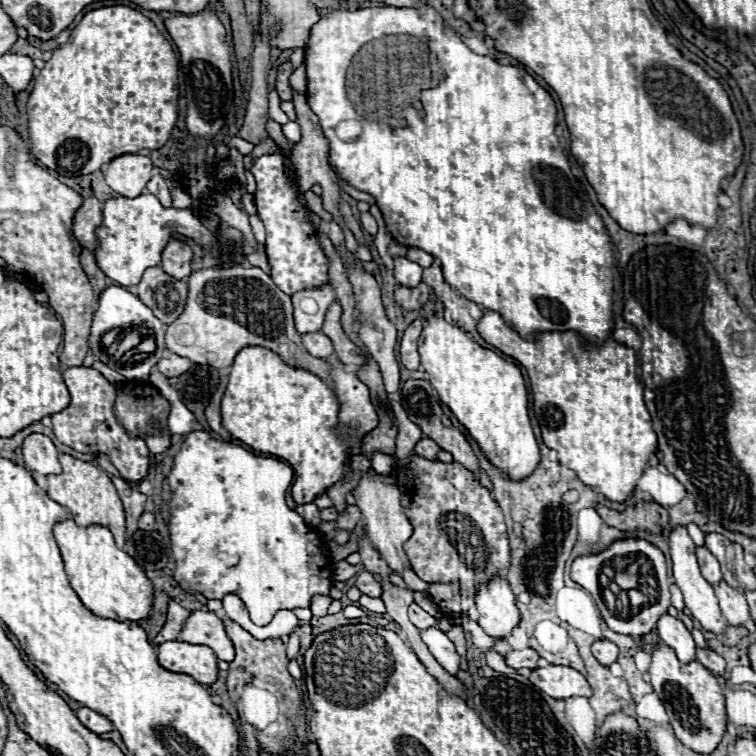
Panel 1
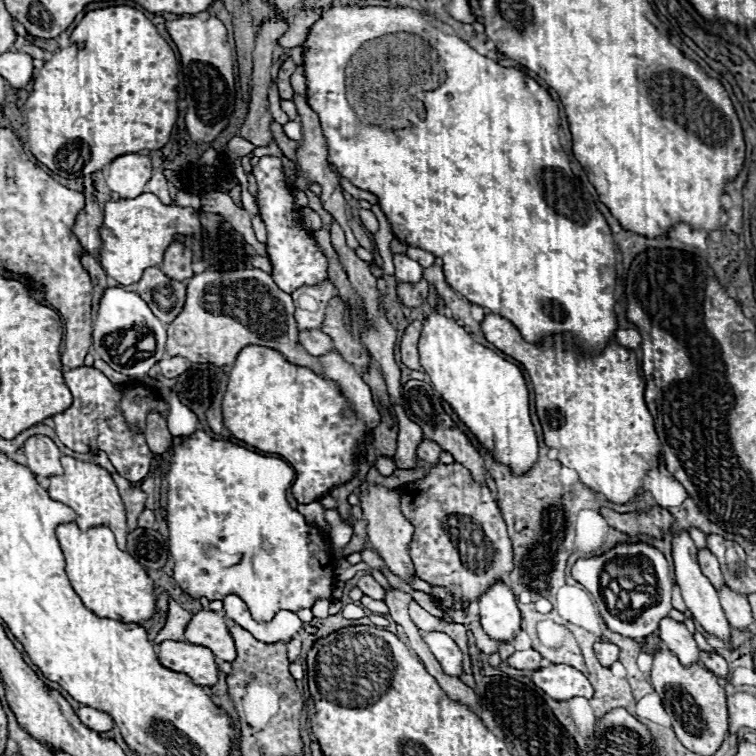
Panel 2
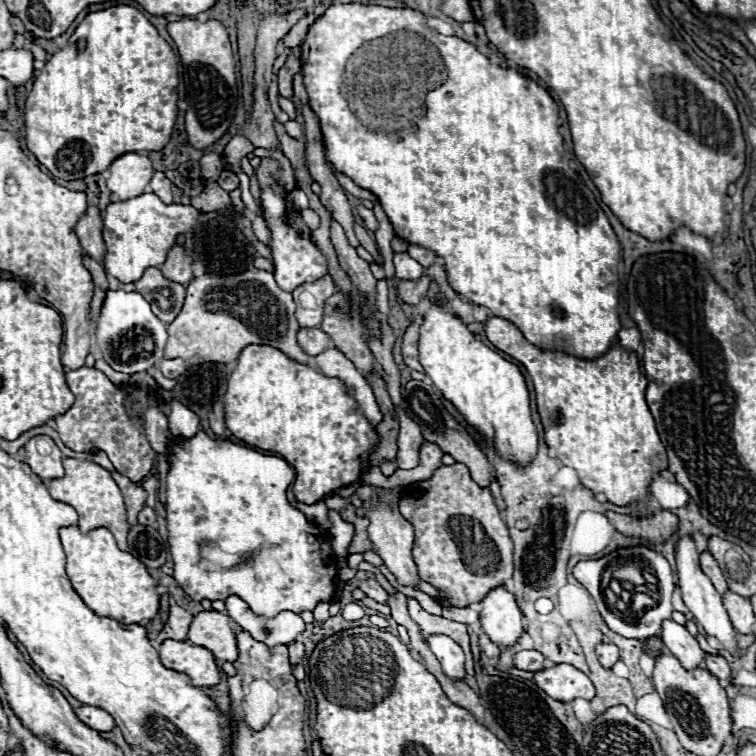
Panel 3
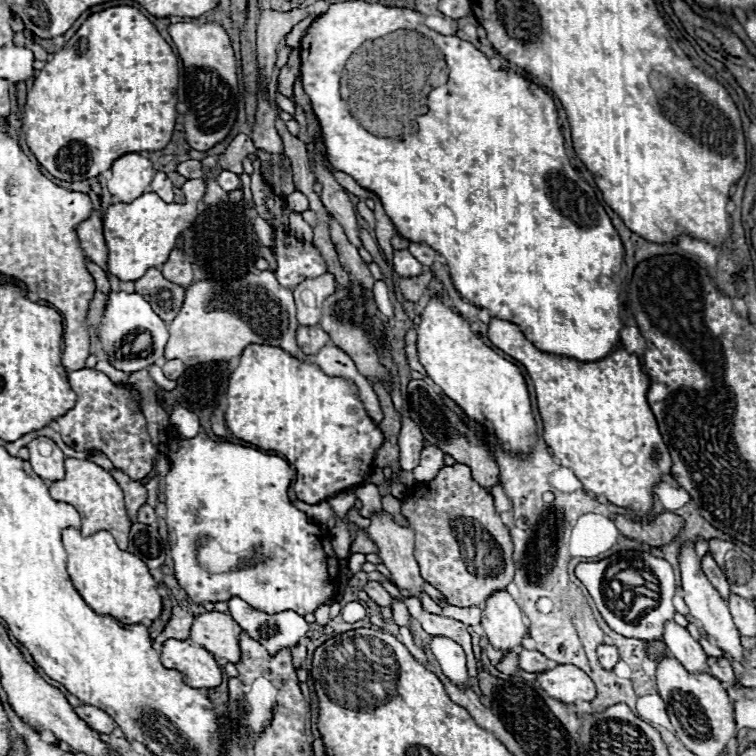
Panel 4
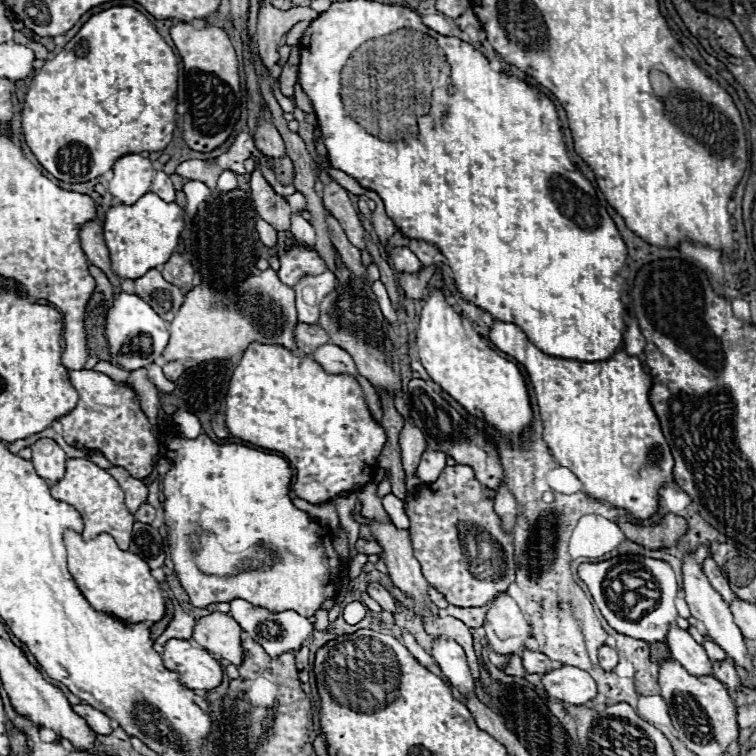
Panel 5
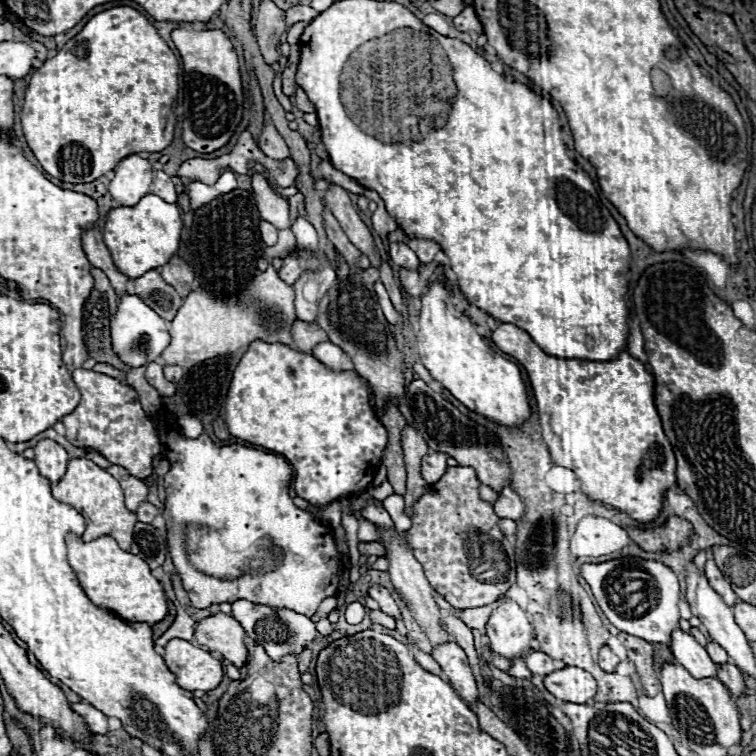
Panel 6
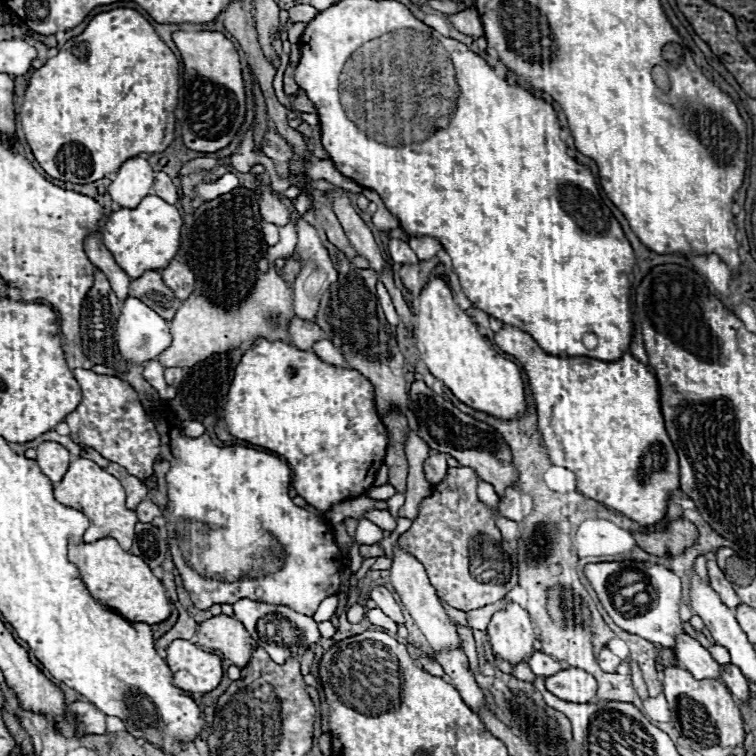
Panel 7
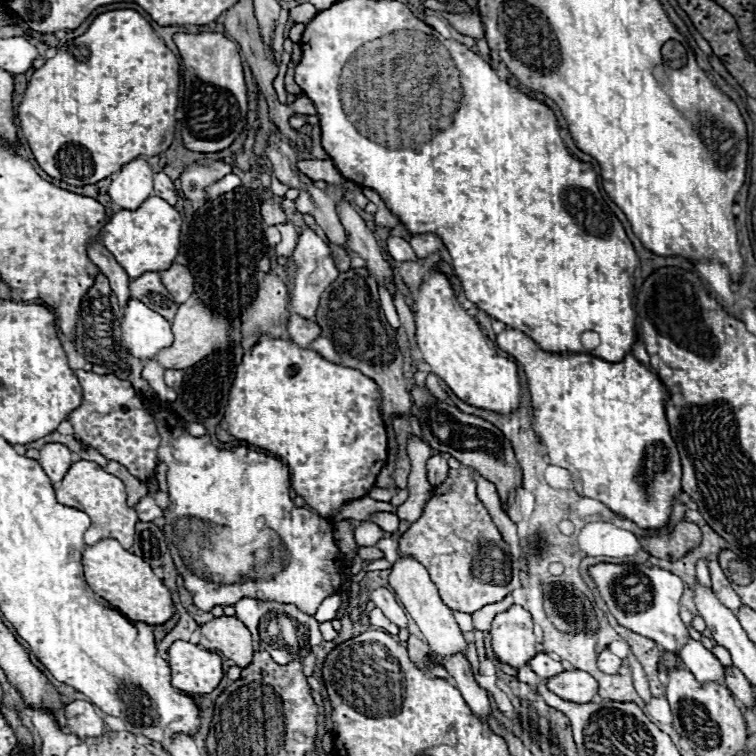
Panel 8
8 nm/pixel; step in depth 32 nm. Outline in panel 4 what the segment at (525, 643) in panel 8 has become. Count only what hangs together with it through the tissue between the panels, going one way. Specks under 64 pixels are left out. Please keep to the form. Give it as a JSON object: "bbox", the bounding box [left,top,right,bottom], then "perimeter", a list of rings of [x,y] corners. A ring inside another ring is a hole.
{"bbox":[482,590,528,652],"perimeter":[[[506,590],[496,592],[486,600],[482,628],[490,644],[500,652],[520,648],[522,640],[528,636],[524,614]]]}

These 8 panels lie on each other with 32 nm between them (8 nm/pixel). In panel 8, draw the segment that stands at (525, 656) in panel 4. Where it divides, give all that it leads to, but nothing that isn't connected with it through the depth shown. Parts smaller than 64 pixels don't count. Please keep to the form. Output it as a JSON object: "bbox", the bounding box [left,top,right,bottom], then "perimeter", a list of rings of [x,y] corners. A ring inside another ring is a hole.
{"bbox":[530,652,562,678],"perimeter":[[[538,652],[532,660],[530,660],[530,668],[540,676],[540,678],[550,678],[550,676],[556,676],[558,672],[562,672],[562,662],[550,658],[548,654],[544,652]]]}

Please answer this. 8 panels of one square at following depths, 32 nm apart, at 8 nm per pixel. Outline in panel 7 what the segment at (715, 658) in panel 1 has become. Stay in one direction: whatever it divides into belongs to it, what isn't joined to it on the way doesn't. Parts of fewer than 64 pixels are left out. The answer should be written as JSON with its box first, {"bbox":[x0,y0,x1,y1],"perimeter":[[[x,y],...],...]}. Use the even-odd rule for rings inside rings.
{"bbox":[722,664,750,702],"perimeter":[[[734,664],[722,666],[722,682],[728,686],[728,690],[732,692],[732,696],[736,700],[740,700],[740,702],[748,702],[750,700],[748,680],[744,678],[744,674]]]}

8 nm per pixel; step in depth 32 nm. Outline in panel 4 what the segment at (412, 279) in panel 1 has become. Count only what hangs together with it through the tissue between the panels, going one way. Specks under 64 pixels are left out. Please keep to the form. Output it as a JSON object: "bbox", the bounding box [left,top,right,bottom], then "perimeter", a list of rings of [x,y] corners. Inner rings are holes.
{"bbox":[394,250,422,276],"perimeter":[[[394,250],[394,272],[400,276],[418,276],[422,274],[422,264],[408,250]]]}

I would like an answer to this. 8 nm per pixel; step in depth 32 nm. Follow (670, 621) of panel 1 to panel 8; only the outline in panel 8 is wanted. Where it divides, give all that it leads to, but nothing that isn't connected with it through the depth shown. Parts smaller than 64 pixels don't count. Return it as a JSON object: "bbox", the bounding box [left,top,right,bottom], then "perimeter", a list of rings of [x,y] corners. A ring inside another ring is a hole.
{"bbox":[680,640,724,684],"perimeter":[[[688,640],[688,644],[680,650],[680,660],[682,666],[686,670],[690,670],[698,682],[720,682],[724,684],[722,676],[724,676],[724,666],[720,664],[720,660],[706,650],[700,642],[696,640]]]}

